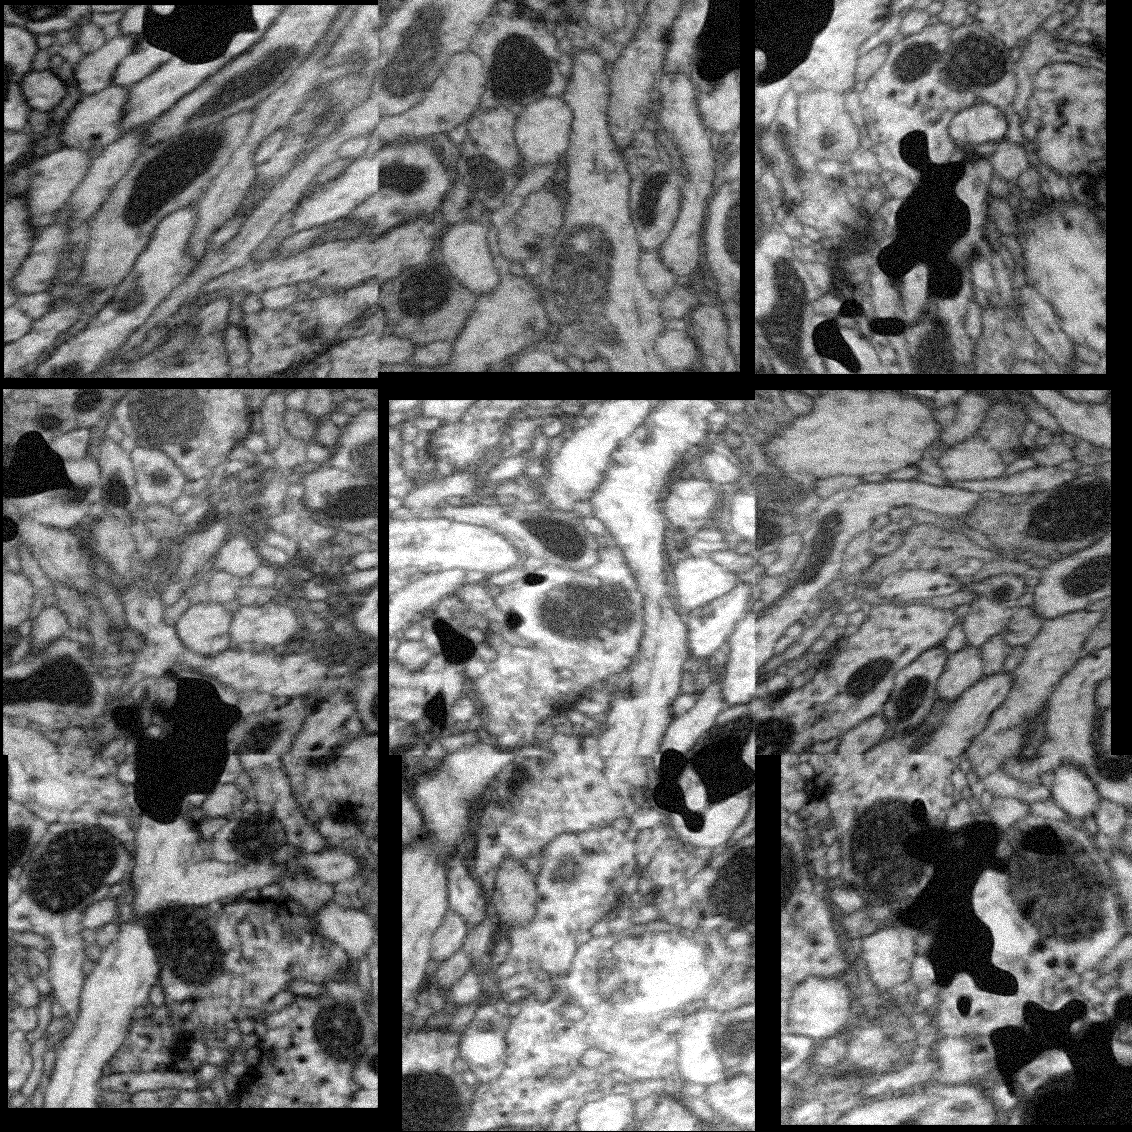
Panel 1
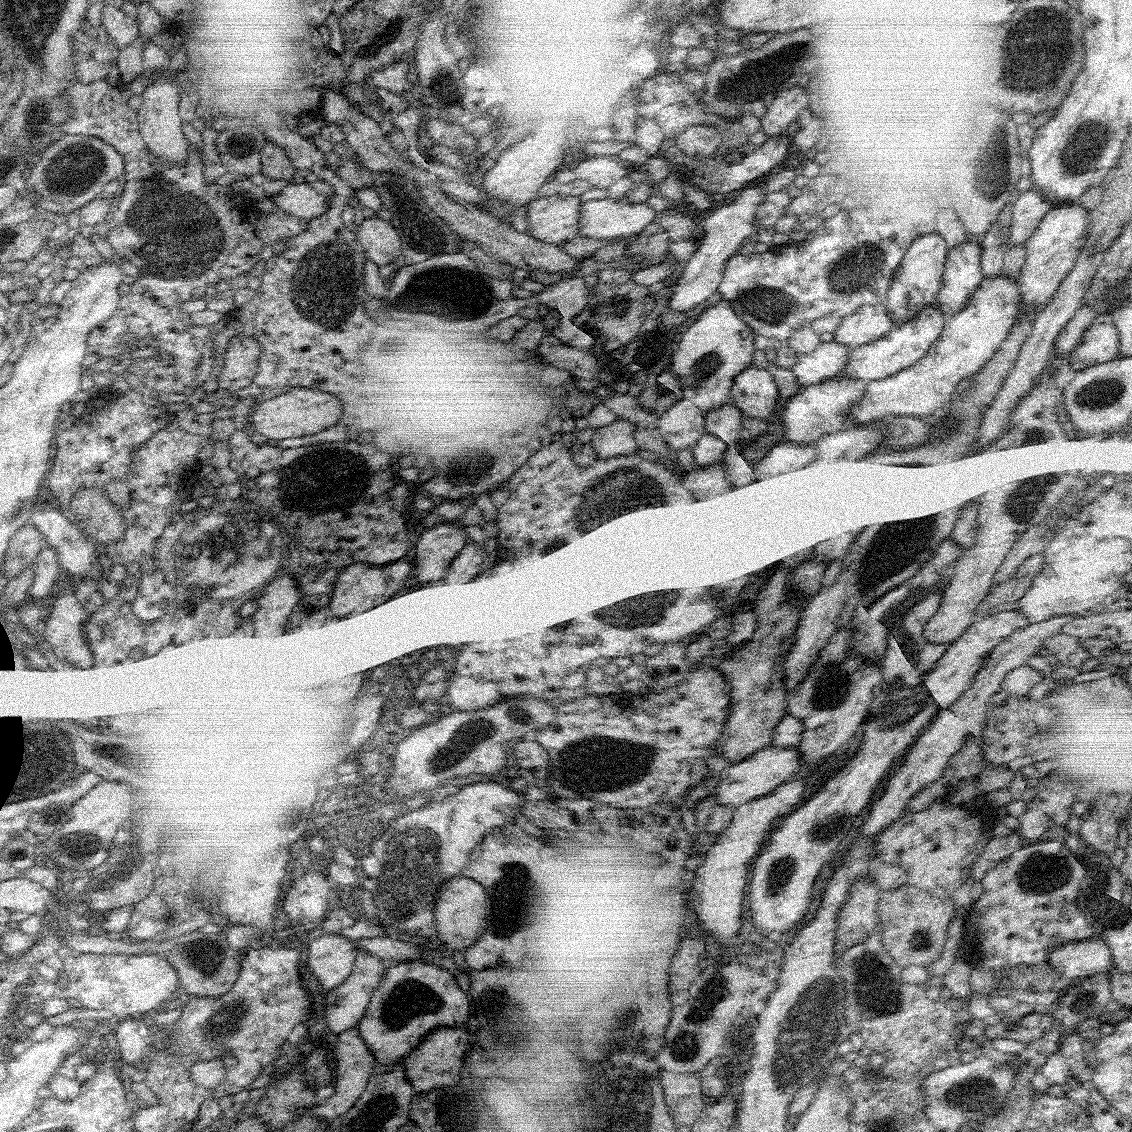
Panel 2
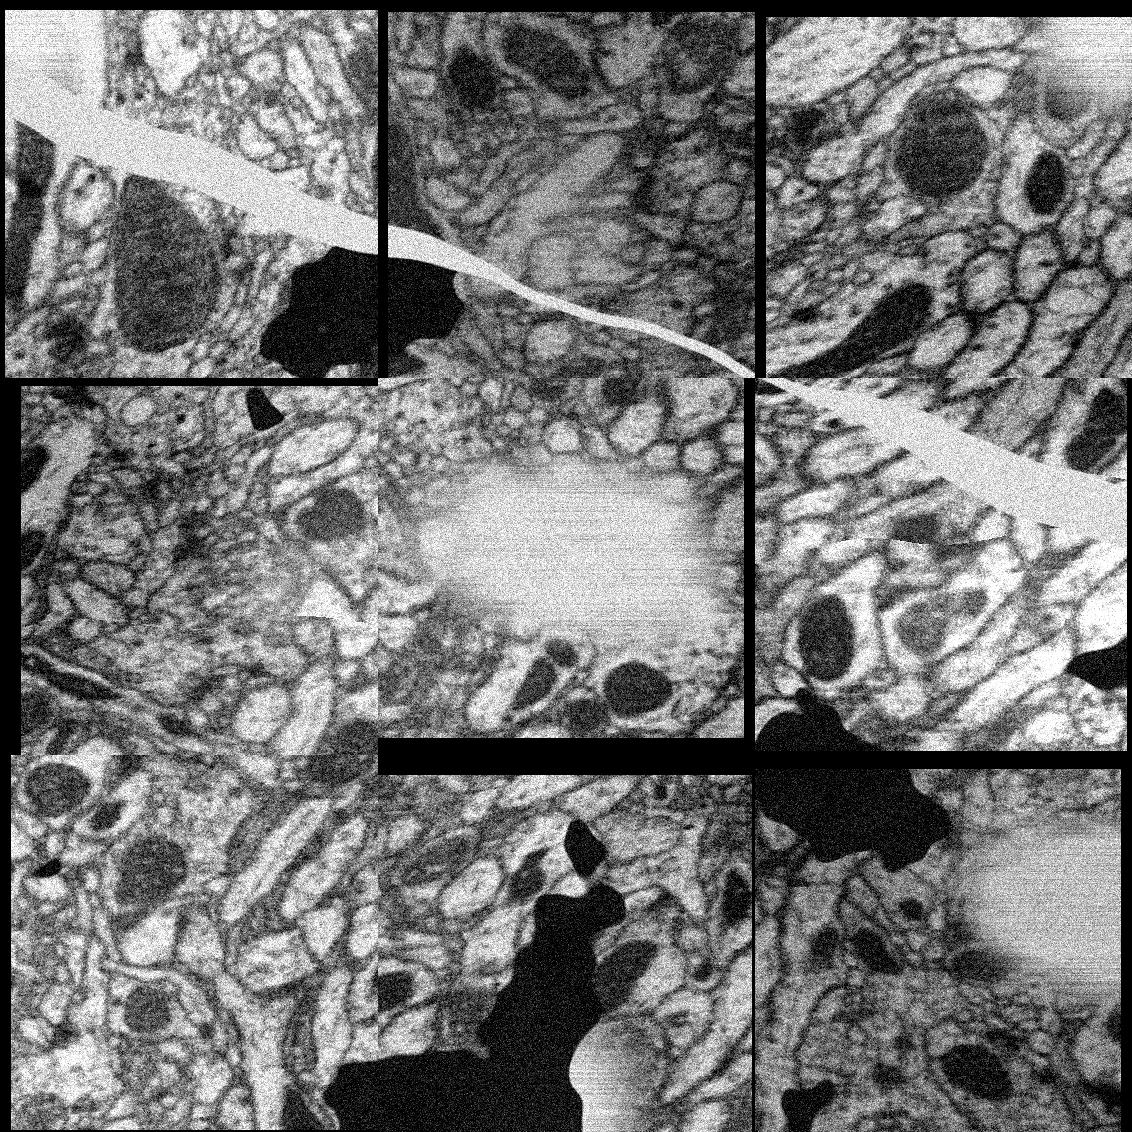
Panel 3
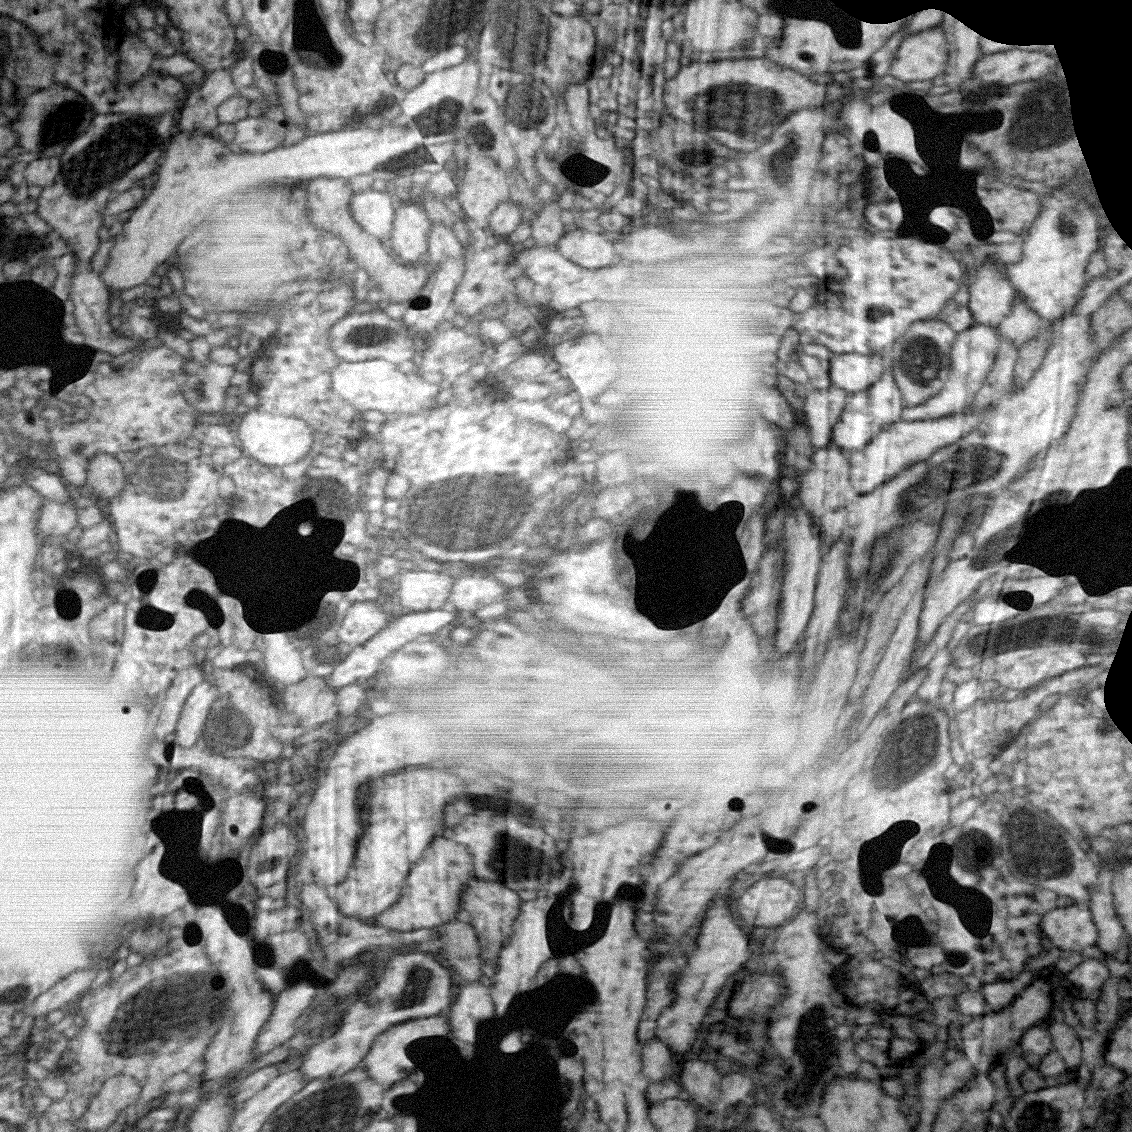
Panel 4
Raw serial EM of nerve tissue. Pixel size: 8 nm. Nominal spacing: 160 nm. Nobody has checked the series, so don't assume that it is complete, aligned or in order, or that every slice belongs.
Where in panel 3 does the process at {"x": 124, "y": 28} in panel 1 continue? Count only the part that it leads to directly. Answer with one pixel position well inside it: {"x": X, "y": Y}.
{"x": 936, "y": 349}

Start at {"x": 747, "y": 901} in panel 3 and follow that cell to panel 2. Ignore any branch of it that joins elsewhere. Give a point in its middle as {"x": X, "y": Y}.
{"x": 698, "y": 1031}

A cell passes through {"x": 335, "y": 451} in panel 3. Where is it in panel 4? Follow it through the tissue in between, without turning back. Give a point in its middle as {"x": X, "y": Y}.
{"x": 271, "y": 440}

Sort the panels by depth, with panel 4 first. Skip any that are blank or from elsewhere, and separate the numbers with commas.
4, 1, 2, 3

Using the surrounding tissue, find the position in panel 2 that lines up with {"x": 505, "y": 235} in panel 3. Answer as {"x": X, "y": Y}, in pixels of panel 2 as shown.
{"x": 489, "y": 206}

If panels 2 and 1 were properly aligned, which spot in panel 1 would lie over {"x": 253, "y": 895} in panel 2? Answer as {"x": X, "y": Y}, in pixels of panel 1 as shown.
{"x": 633, "y": 487}

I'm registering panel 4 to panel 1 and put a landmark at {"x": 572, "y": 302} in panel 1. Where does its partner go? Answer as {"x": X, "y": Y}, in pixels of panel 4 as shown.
{"x": 581, "y": 1071}

